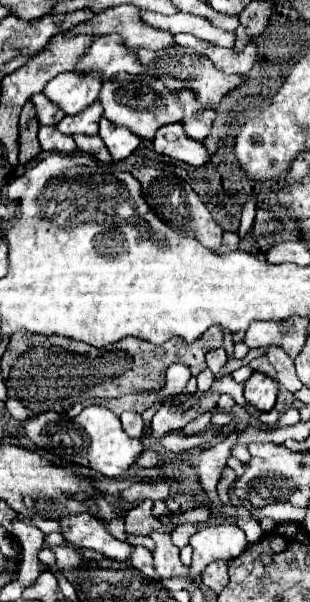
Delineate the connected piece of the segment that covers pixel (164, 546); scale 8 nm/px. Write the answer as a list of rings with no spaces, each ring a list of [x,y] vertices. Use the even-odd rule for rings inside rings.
[[[152,530],[150,538],[156,544],[152,550],[152,558],[154,558],[154,570],[158,572],[160,578],[172,578],[172,576],[188,574],[188,568],[178,558],[178,548],[172,544],[170,534]]]

